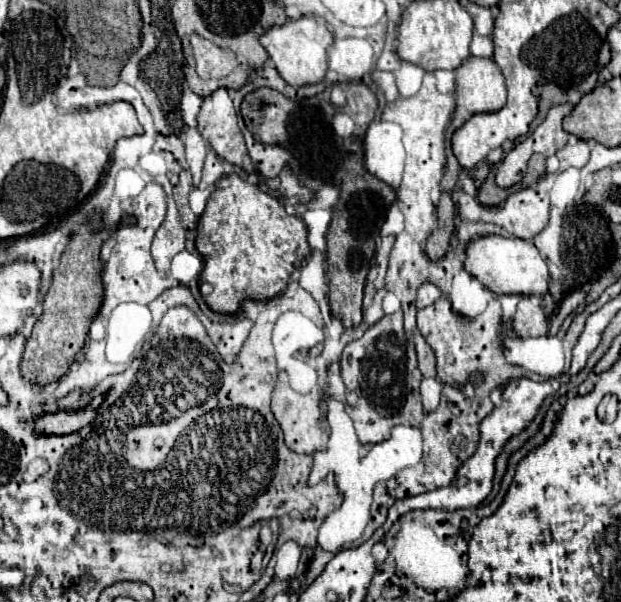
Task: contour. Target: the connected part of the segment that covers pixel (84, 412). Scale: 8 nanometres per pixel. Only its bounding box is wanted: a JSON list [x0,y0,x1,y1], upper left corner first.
[32,394,106,436]

